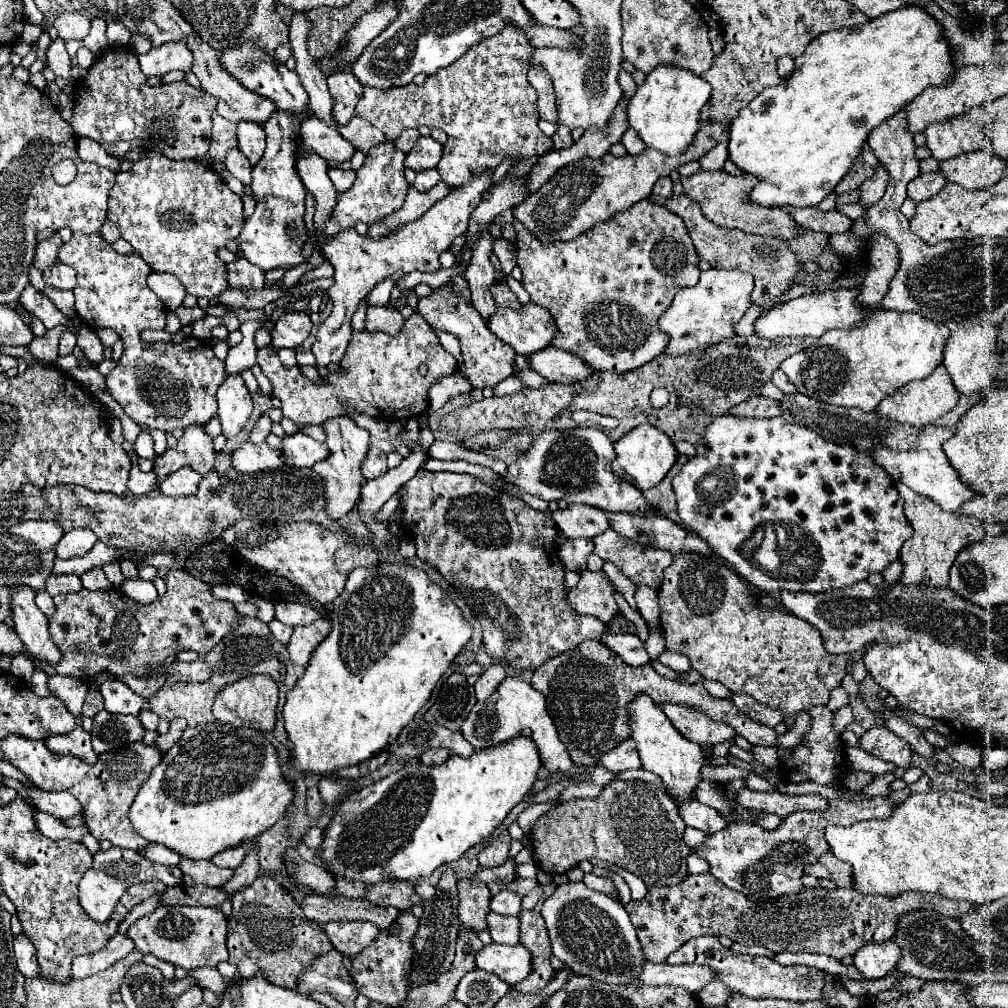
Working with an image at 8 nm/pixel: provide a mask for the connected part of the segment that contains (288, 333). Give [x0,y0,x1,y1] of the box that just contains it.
[272,313,312,349]

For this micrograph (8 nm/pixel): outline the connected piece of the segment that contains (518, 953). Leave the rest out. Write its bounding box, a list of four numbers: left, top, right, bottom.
[476,943,532,985]

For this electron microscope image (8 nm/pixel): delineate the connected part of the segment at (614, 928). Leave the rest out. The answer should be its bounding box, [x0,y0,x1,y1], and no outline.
[540,883,646,985]

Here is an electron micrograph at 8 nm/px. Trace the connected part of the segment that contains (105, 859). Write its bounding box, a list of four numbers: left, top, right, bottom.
[78,847,182,921]

